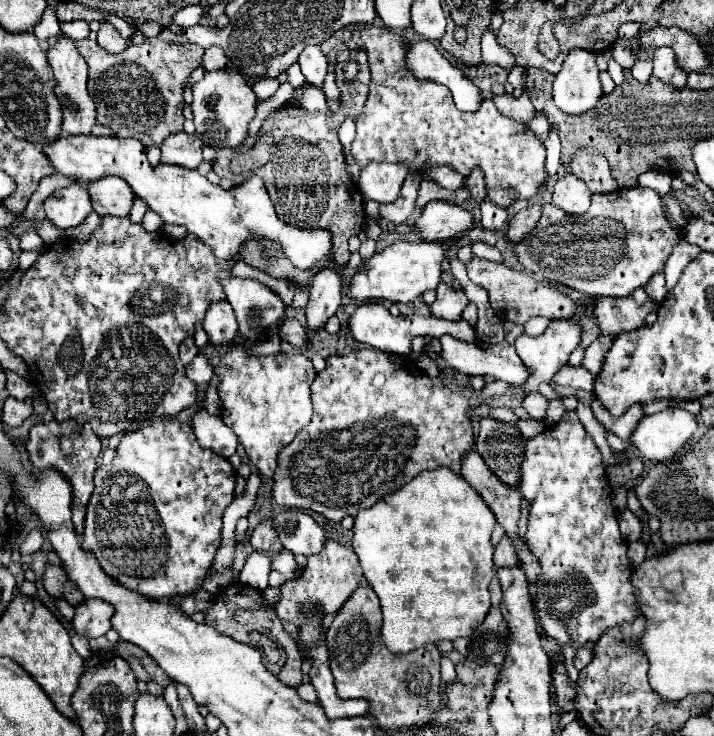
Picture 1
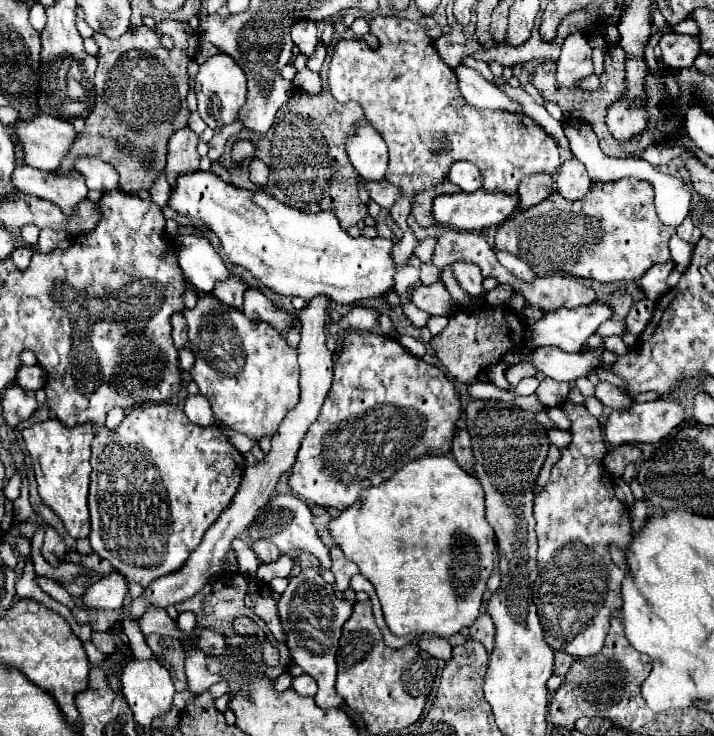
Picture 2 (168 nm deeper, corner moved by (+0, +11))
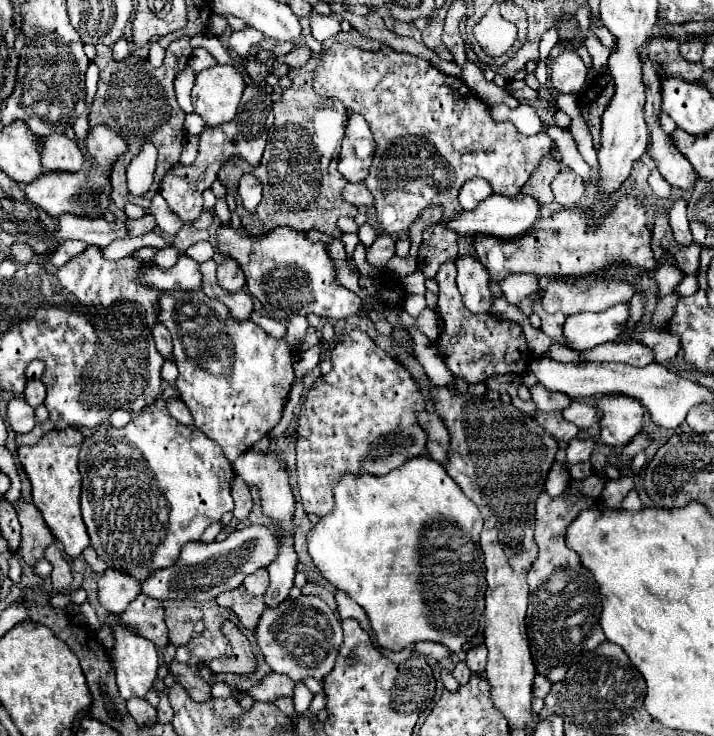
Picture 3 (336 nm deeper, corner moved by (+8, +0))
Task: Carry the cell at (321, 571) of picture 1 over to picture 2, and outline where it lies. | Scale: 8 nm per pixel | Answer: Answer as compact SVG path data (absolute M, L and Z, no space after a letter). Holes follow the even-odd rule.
M337 547L331 549L331 559L333 559L333 575L335 575L335 589L345 591L349 587L349 581L353 575L359 573L355 563L351 563Z

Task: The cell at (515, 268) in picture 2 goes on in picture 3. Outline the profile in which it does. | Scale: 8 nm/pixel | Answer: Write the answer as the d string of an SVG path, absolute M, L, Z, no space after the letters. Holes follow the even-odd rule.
M537 300L533 304L533 314L537 314L541 318L541 330L553 340L553 342L559 342L563 344L563 322L565 322L565 316L561 312L555 314L547 314L543 308L541 308L541 300Z

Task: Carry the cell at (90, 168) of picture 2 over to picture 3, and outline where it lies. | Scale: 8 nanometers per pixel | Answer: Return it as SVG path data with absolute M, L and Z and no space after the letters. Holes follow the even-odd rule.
M47 136L43 138L43 168L45 172L79 172L83 168L83 154L75 140L67 136Z

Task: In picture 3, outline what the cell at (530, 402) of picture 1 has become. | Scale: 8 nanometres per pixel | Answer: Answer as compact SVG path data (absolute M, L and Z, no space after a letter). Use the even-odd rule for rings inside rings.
M541 384L531 388L531 396L541 412L555 412L555 410L561 412L563 408L567 408L571 404L569 396L563 396L561 392L551 392L551 390L543 388Z

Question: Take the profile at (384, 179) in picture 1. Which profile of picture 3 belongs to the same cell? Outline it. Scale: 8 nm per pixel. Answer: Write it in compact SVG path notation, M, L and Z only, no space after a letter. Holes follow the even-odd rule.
M351 114L339 156L339 172L349 182L363 182L373 164L373 154L375 140L367 122L359 114Z

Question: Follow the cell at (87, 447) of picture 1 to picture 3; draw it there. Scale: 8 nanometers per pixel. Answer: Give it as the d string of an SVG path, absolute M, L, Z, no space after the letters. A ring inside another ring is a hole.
M67 428L61 434L51 432L39 444L21 446L17 450L19 462L23 464L31 486L33 486L33 504L43 514L53 536L65 546L65 552L75 558L89 546L89 536L81 518L81 474L79 474L79 448L83 442L83 434L77 428Z

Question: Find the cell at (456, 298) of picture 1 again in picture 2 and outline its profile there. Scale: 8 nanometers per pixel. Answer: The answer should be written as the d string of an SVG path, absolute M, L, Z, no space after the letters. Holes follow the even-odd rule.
M457 261L453 265L455 271L455 279L459 281L459 285L471 295L471 297L485 297L485 289L483 289L483 275L481 269L475 263L467 263L467 261Z

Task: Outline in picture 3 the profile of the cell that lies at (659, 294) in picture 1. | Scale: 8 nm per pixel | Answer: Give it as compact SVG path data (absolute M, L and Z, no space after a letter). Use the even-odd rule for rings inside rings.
M659 264L651 276L653 276L655 284L657 284L657 294L667 296L667 294L673 292L673 288L681 282L681 278L685 274L673 264Z

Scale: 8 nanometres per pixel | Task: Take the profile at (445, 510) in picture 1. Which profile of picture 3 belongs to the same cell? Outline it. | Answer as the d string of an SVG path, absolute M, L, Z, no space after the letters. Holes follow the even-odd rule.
M417 456L411 458L407 464L403 464L403 468L389 472L389 476L361 476L361 478L351 478L351 476L343 476L341 482L335 488L335 508L331 514L327 514L325 518L319 520L319 524L315 524L309 532L309 554L313 558L313 562L317 564L317 568L321 570L321 574L337 588L345 590L369 616L371 620L371 628L377 634L377 642L381 644L381 648L387 650L403 650L415 642L421 640L431 640L431 642L439 642L443 646L447 646L453 652L461 652L463 644L475 634L475 630L479 628L479 616L485 610L485 564L483 564L483 552L479 546L479 534L483 530L483 516L479 514L479 510L475 508L475 504L471 504L471 500L467 500L467 496L463 494L463 490L455 484L455 480L451 480L451 476L445 472L445 468L441 464L437 464L435 460L431 460L429 456Z

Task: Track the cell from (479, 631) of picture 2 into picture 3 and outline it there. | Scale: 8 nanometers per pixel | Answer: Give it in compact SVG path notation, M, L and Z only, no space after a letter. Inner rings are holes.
M479 644L467 652L467 666L471 668L471 672L481 672L485 668L485 662L487 662L485 644Z

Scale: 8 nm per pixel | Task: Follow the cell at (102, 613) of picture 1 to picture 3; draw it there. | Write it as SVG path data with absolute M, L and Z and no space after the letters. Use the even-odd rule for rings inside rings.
M111 568L103 572L103 576L97 580L97 586L99 586L99 604L109 614L123 612L123 608L127 608L129 602L141 594L141 584L135 584L131 576L111 572Z

